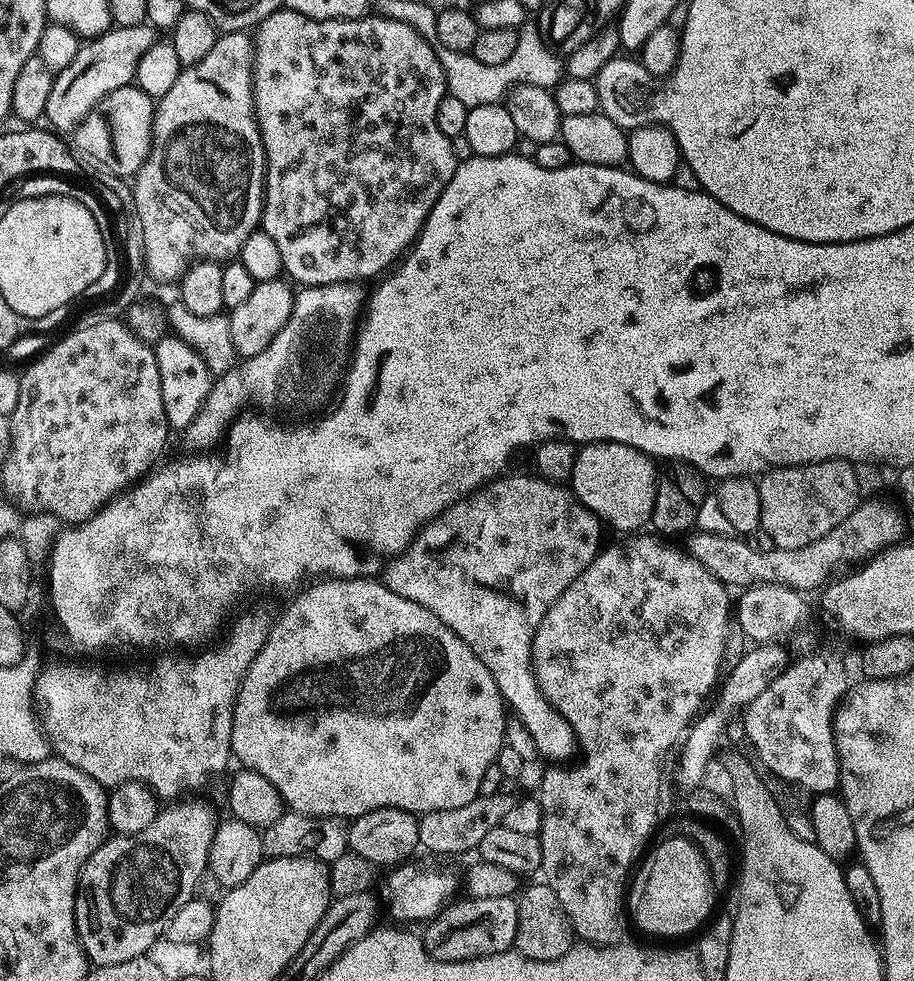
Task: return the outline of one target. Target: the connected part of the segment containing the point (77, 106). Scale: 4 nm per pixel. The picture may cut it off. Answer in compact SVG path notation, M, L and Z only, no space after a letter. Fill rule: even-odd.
M147 22L125 28L112 26L102 35L89 39L80 46L70 64L55 73L44 111L46 120L49 120L47 123L56 130L75 129L84 115L114 90L129 87L135 81L136 67L138 62L142 62L142 54L146 54L146 50L158 42L156 35L157 29Z

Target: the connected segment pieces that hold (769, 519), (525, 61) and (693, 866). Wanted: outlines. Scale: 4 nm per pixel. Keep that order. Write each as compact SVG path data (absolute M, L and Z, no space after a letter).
M819 460L813 464L785 464L765 471L758 480L760 497L762 498L762 518L760 526L774 538L776 548L798 550L802 546L810 546L810 542L818 542L822 534L830 534L834 526L838 526L861 503L862 493L858 486L856 469L847 460Z
M531 22L521 24L518 29L518 47L515 48L511 58L502 62L502 66L485 66L483 62L478 62L478 58L474 58L469 53L437 47L436 57L444 71L447 95L466 102L469 109L503 101L508 89L514 84L533 84L539 88L555 89L565 75L566 64L554 51L545 33L541 29L540 32Z
M683 836L664 838L661 841L640 868L644 875L644 889L636 888L633 892L631 889L630 892L631 899L632 896L636 899L636 924L652 936L695 933L713 915L717 889L712 883L712 872L708 869L699 844Z

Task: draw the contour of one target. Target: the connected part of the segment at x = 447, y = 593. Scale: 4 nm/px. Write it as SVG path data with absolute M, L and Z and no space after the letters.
M532 475L533 477L507 476L485 483L476 491L468 493L464 499L456 501L455 504L449 505L443 512L437 513L432 520L424 524L413 536L411 543L399 555L393 556L387 561L382 572L382 582L394 594L398 594L410 602L418 602L418 606L430 610L430 614L434 614L434 618L438 618L454 634L458 634L458 638L462 638L462 642L466 642L466 646L470 646L470 650L474 650L474 654L483 662L486 670L490 670L490 674L498 686L500 695L504 697L507 707L511 711L512 708L516 711L514 712L515 719L523 723L526 730L529 731L537 753L540 756L544 755L548 760L552 760L548 762L553 765L560 766L566 762L563 760L568 760L575 754L578 741L570 722L566 722L564 715L557 712L549 704L543 692L540 691L538 677L532 666L532 638L538 630L542 618L550 610L552 603L588 569L597 552L601 551L600 528L602 529L602 521L582 501L576 499L563 483L537 478L535 475Z

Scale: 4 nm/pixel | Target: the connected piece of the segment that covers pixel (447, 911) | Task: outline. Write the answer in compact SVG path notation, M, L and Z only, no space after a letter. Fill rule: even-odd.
M513 897L482 898L473 900L463 898L457 904L449 903L440 913L432 917L428 928L422 932L424 949L442 962L462 962L479 956L489 956L507 952L516 943L518 930L518 910Z

